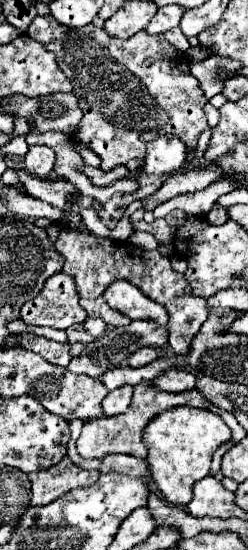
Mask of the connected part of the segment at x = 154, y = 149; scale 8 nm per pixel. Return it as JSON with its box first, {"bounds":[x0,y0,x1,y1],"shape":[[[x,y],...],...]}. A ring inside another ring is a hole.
{"bounds":[146,136,188,186],"shape":[[[160,136],[146,144],[146,164],[158,164],[158,186],[164,184],[164,180],[186,164],[188,146],[178,136]],[[168,168],[168,174],[162,170]]]}

